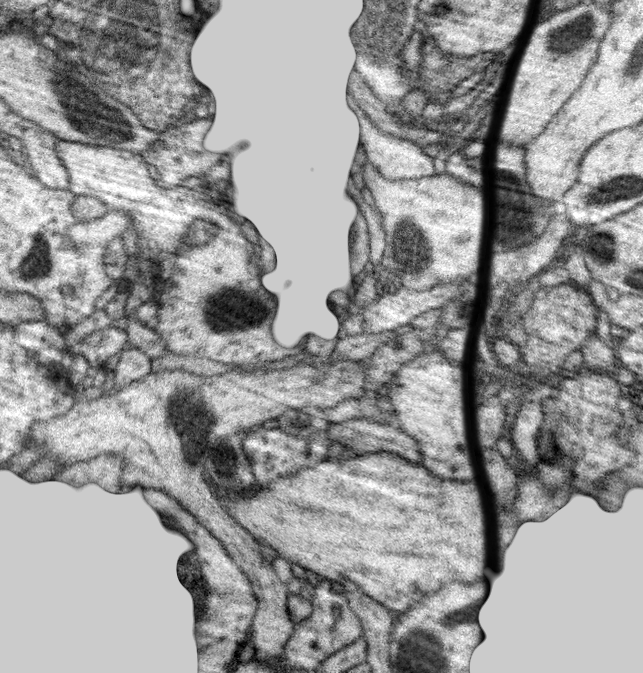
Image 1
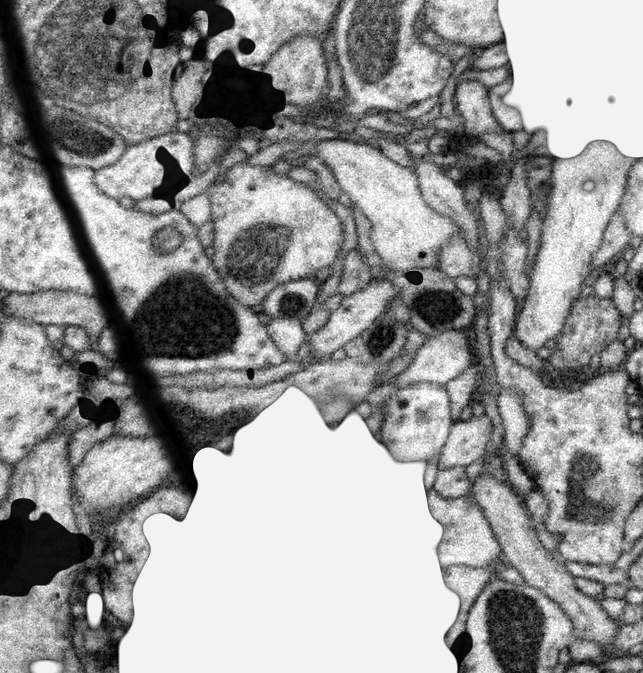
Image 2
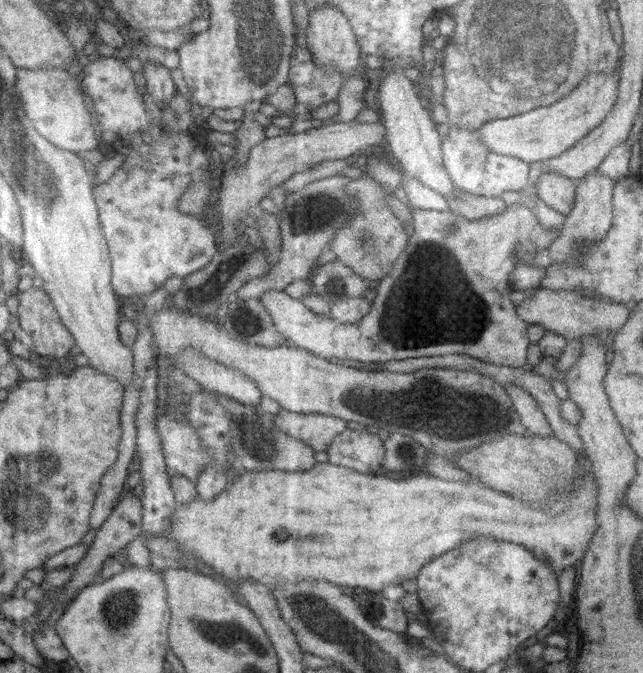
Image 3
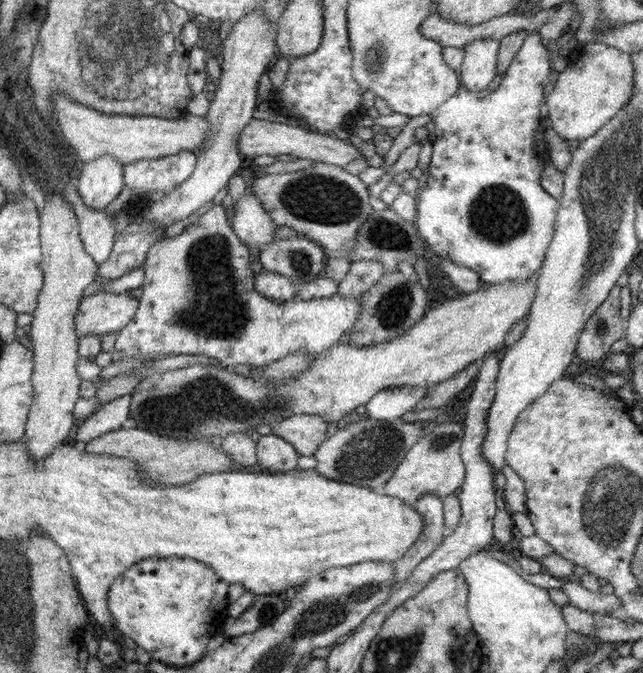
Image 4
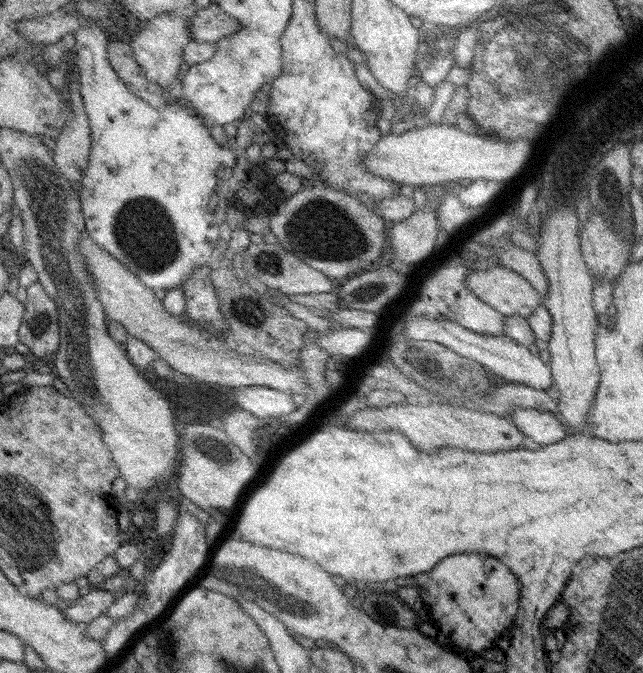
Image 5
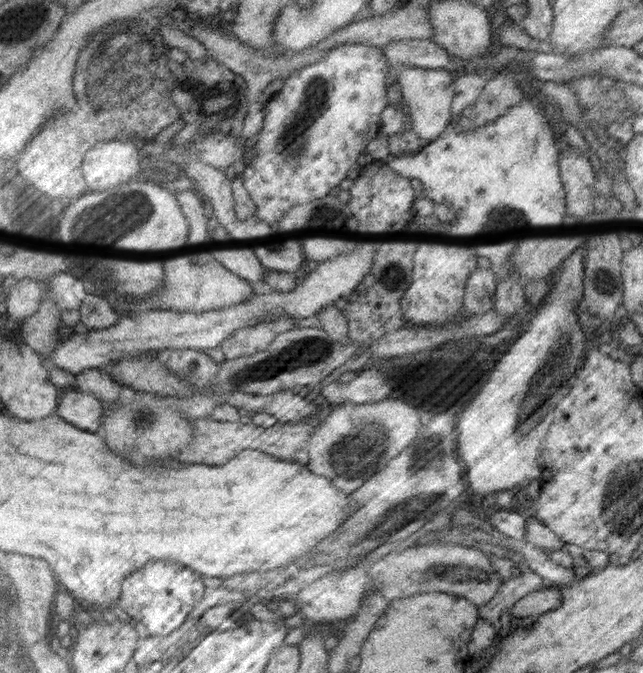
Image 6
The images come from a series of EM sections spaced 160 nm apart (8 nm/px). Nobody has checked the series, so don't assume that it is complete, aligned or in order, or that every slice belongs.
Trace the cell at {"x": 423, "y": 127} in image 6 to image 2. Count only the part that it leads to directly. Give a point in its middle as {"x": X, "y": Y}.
{"x": 387, "y": 68}

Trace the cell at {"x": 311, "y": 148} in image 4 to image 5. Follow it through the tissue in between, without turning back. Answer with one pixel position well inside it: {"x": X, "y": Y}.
{"x": 438, "y": 154}

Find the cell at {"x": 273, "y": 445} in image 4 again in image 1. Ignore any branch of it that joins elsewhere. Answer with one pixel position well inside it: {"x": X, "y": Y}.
{"x": 272, "y": 453}

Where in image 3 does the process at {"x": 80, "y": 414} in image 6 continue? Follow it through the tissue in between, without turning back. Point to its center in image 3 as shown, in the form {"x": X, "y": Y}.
{"x": 533, "y": 421}

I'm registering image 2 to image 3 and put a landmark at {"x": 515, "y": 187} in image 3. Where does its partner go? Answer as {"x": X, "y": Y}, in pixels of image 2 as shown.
{"x": 104, "y": 196}

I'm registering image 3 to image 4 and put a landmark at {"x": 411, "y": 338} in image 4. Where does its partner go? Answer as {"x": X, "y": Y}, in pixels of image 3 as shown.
{"x": 228, "y": 337}

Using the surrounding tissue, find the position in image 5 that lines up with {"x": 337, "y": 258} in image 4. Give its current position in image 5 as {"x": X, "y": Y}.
{"x": 315, "y": 294}

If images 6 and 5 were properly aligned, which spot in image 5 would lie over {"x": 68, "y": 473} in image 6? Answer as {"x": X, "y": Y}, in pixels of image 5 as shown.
{"x": 564, "y": 483}

